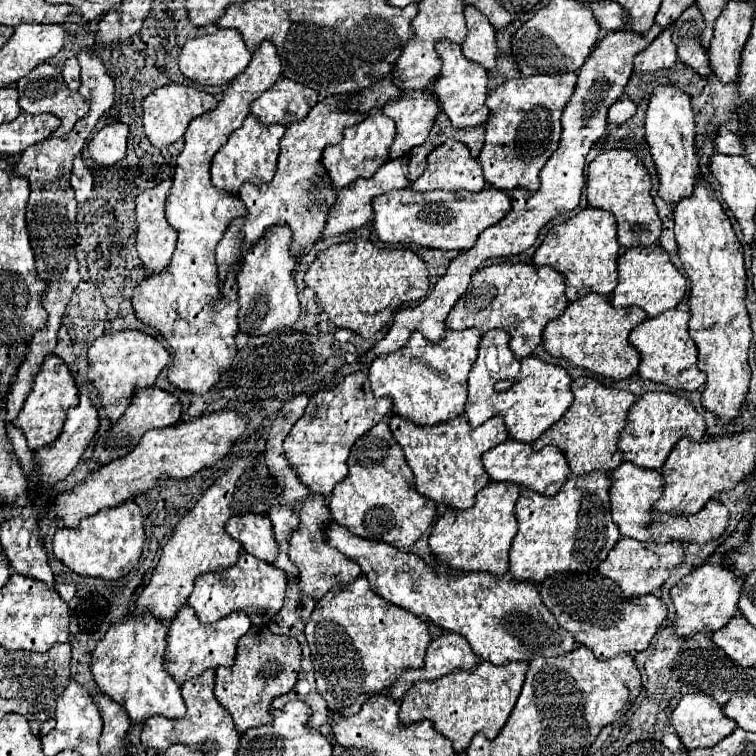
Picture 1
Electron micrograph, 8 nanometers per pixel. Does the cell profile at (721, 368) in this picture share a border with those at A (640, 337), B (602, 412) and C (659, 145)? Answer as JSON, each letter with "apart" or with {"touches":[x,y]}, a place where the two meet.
{"A":{"touches":[695,346]},"B":"apart","C":{"touches":[691,193]}}

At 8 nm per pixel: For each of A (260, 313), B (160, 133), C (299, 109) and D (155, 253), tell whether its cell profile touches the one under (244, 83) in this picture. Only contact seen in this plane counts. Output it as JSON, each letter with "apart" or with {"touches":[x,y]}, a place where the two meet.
{"A":{"touches":[237,296]},"B":{"touches":[197,117]},"C":{"touches":[262,92]},"D":{"touches":[172,227]}}

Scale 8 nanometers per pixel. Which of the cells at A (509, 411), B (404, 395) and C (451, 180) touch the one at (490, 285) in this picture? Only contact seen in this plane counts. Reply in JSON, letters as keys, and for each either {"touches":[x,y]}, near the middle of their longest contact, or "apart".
{"A":{"touches":[508,342]},"B":{"touches":[465,329]},"C":"apart"}

